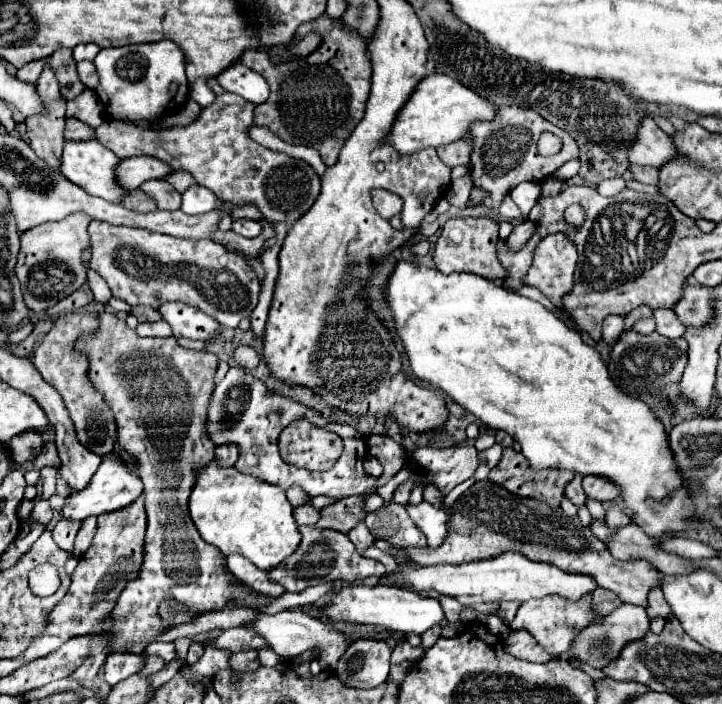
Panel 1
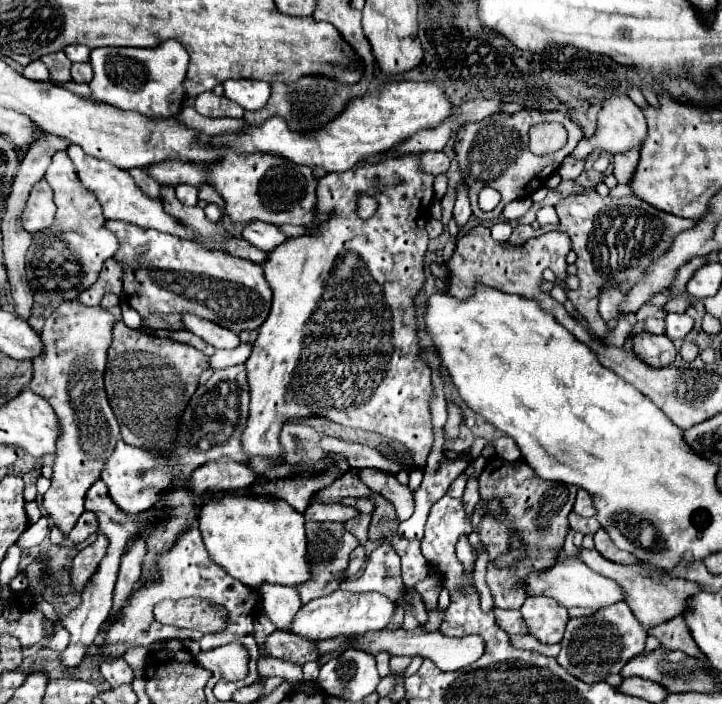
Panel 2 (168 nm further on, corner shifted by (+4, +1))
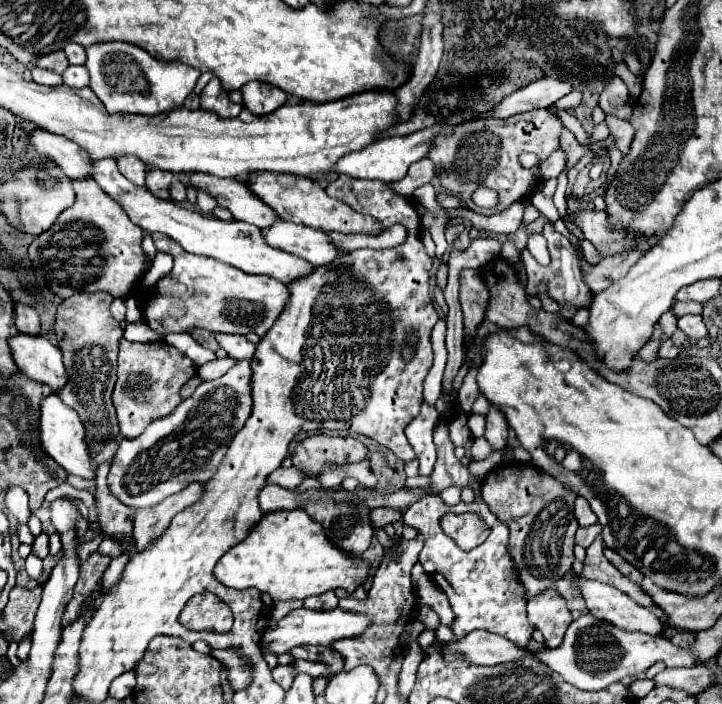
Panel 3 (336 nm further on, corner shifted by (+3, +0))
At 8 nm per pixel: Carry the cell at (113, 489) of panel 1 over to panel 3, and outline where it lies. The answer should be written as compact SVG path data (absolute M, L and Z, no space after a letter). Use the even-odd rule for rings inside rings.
M237 361L223 377L201 383L171 415L153 421L139 437L119 443L107 477L111 493L129 507L151 507L189 483L207 481L251 409L251 365L249 361Z

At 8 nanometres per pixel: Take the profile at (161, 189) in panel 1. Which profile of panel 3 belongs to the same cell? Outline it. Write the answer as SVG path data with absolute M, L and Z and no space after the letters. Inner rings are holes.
M123 155L117 159L117 167L119 171L135 185L145 185L145 163L135 159L135 157L129 157L129 155Z

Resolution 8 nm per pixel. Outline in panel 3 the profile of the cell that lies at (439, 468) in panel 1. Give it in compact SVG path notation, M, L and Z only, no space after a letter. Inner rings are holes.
M449 487L449 489L441 491L439 497L441 497L447 505L457 505L457 503L461 501L461 489L459 489L459 487Z

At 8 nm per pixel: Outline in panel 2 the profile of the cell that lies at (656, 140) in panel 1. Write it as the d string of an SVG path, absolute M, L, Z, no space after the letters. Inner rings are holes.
M614 96L604 102L602 112L598 114L598 132L590 140L582 140L570 154L574 160L584 160L594 148L602 148L610 154L624 154L632 148L640 148L646 138L646 118L642 108L638 108L628 96Z

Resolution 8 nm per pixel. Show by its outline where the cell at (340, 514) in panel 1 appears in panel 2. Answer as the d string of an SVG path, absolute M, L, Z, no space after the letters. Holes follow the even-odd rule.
M360 514L360 516L344 522L344 528L346 528L350 534L354 534L354 536L358 538L358 542L364 546L366 540L368 540L368 538L366 538L368 524L370 524L370 516L368 516L368 514Z

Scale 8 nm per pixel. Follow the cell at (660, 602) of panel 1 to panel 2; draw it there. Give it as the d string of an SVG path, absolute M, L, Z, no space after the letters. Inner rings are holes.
M676 616L676 618L670 618L662 624L656 624L650 628L650 634L656 636L660 640L660 646L668 648L668 650L682 650L690 656L704 656L698 646L694 646L694 640L690 636L690 630L688 626L684 624L684 618L682 616Z

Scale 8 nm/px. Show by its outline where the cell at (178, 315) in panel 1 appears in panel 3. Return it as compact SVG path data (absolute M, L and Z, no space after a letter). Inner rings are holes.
M215 335L219 345L229 353L229 357L233 359L253 359L255 355L255 345L247 341L247 337L243 335Z

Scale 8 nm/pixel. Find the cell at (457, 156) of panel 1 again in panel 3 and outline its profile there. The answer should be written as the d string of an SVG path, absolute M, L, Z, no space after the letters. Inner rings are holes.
M419 159L419 163L413 163L407 171L407 177L397 181L397 183L391 183L389 187L393 191L397 191L399 195L405 195L405 197L411 197L413 191L425 183L429 183L431 179L435 177L435 165L429 161L429 159Z

